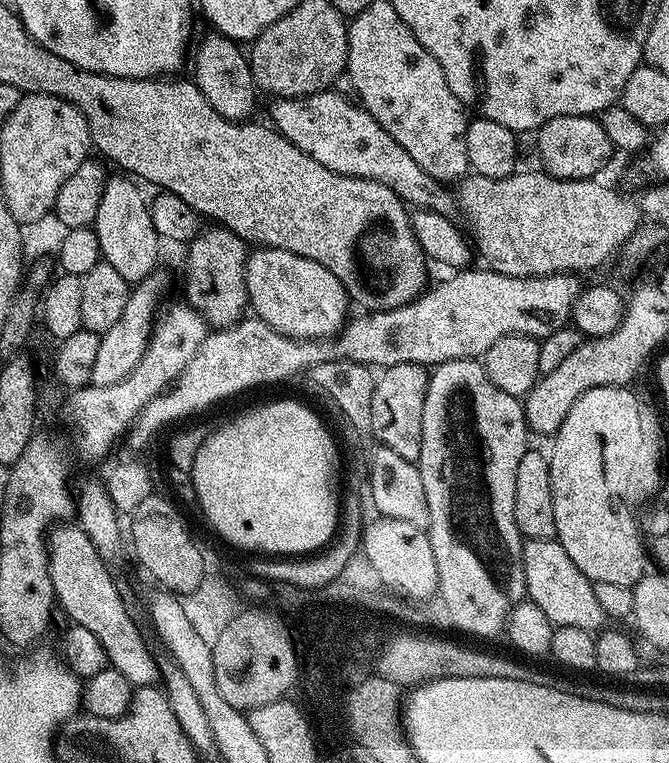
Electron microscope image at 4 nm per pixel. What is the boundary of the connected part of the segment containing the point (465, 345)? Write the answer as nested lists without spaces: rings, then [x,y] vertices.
[[[460,270],[452,276],[449,280],[444,280],[441,282],[437,288],[429,287],[427,291],[416,297],[415,300],[411,300],[408,304],[403,304],[397,308],[391,308],[390,310],[382,310],[377,312],[375,310],[365,311],[364,316],[356,316],[347,321],[340,331],[333,336],[318,337],[316,339],[300,339],[298,337],[286,337],[274,330],[267,324],[266,321],[259,318],[241,318],[236,321],[235,324],[231,324],[229,328],[217,328],[215,330],[209,331],[208,336],[202,342],[202,346],[198,346],[198,352],[206,352],[206,356],[200,355],[200,360],[202,358],[208,358],[210,362],[212,360],[218,360],[216,356],[226,356],[222,358],[222,370],[230,370],[230,374],[234,376],[234,372],[238,372],[238,376],[250,376],[250,382],[259,382],[261,386],[267,386],[267,384],[276,384],[279,380],[288,380],[291,376],[296,376],[299,372],[307,373],[314,366],[322,366],[322,362],[338,362],[339,360],[349,360],[350,362],[360,363],[367,366],[375,366],[377,364],[377,369],[383,370],[389,368],[390,366],[398,366],[402,362],[414,362],[415,364],[423,364],[425,366],[435,366],[438,364],[445,364],[451,360],[466,360],[469,358],[480,358],[483,357],[485,350],[490,346],[494,346],[494,342],[498,342],[498,338],[503,336],[531,336],[533,338],[543,338],[549,336],[554,330],[565,327],[569,323],[572,307],[576,304],[576,298],[580,295],[582,291],[582,283],[580,284],[581,277],[576,274],[569,274],[566,272],[559,272],[553,276],[507,276],[501,272],[493,272],[491,270],[483,270],[484,272],[472,272],[473,270]]]

